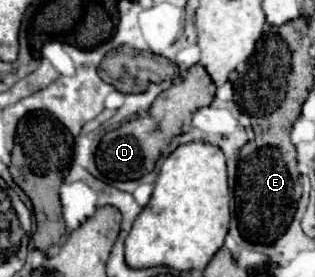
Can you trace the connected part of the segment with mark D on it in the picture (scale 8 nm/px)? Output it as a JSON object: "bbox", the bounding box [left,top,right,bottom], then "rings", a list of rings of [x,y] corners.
{"bbox":[96,65,216,181],"rings":[[[202,65],[190,67],[188,75],[180,83],[170,85],[156,97],[156,101],[152,103],[152,107],[148,111],[148,117],[132,119],[126,125],[108,131],[102,137],[98,151],[96,151],[96,165],[98,165],[100,173],[112,181],[138,179],[138,177],[150,173],[154,169],[162,149],[176,135],[186,133],[190,129],[194,111],[212,103],[214,91],[216,91],[216,85],[214,85],[212,77],[208,77],[208,71]]]}

